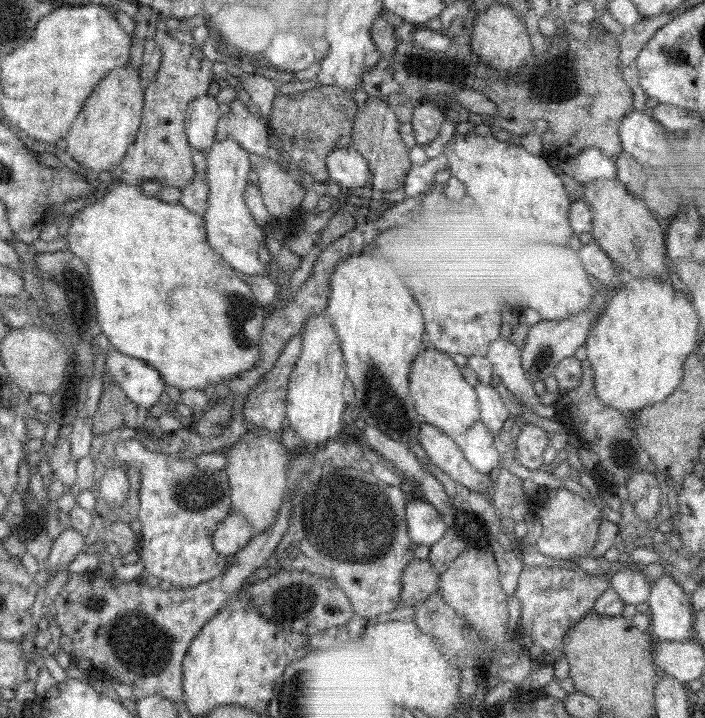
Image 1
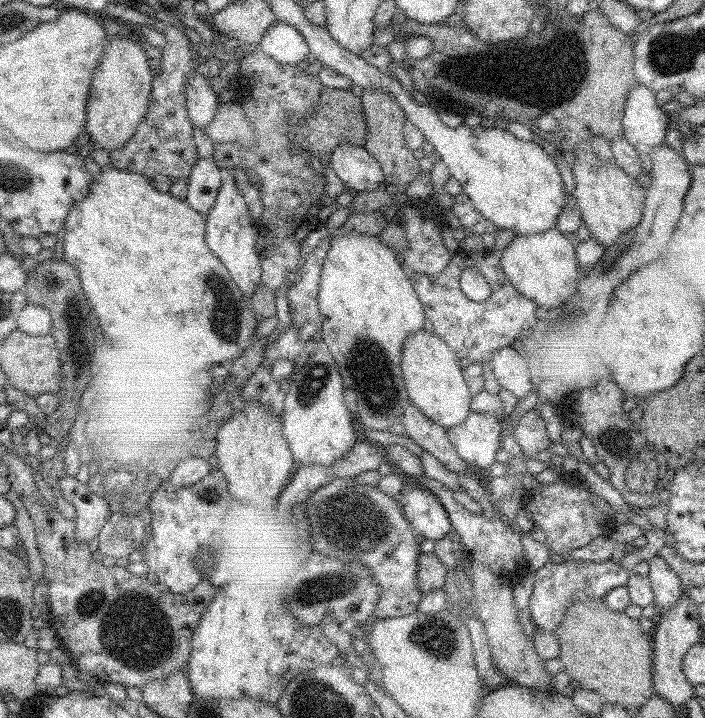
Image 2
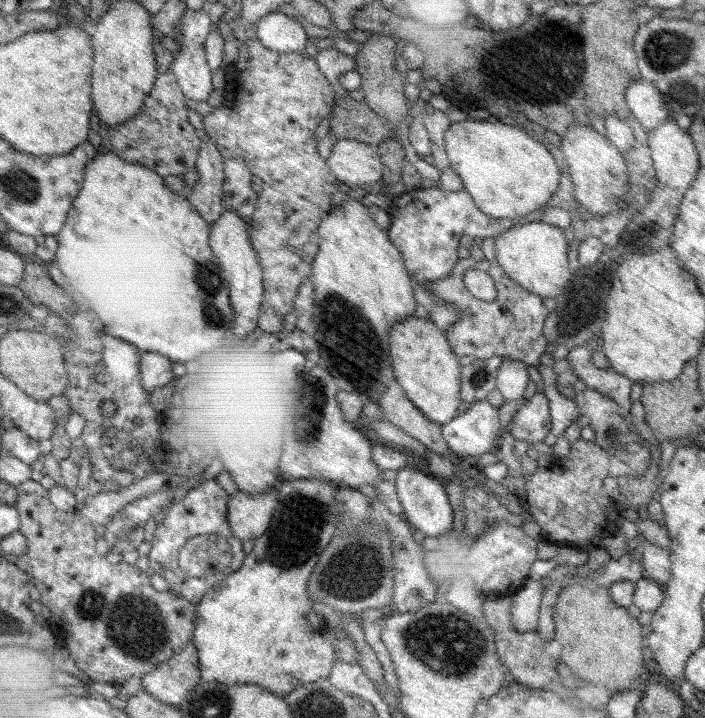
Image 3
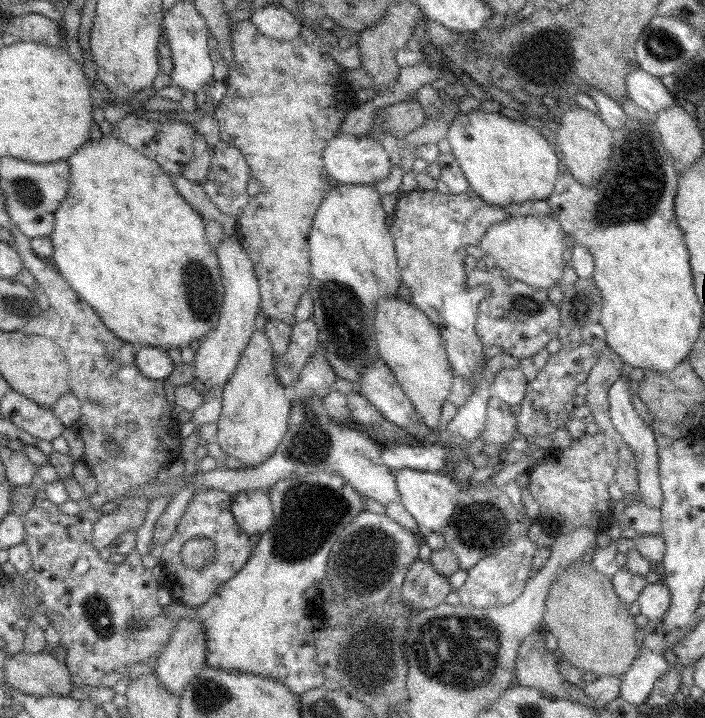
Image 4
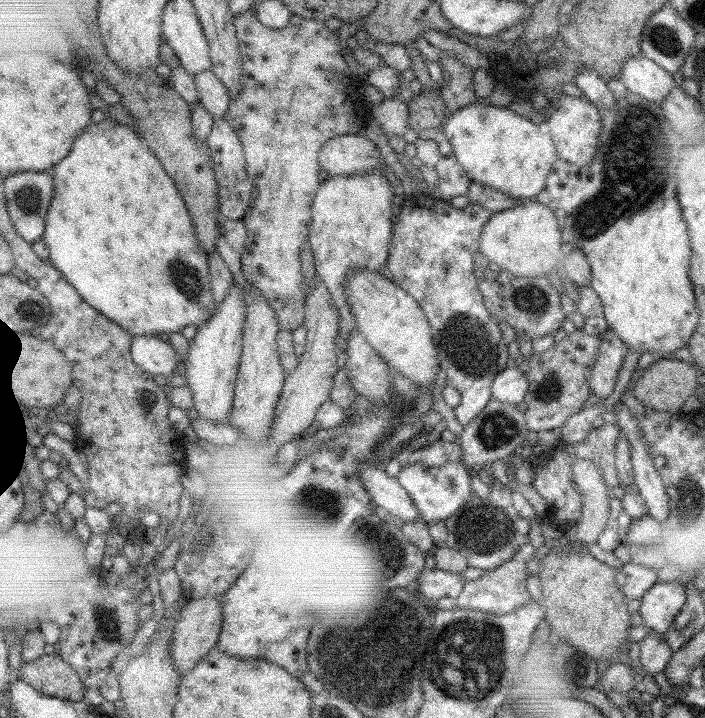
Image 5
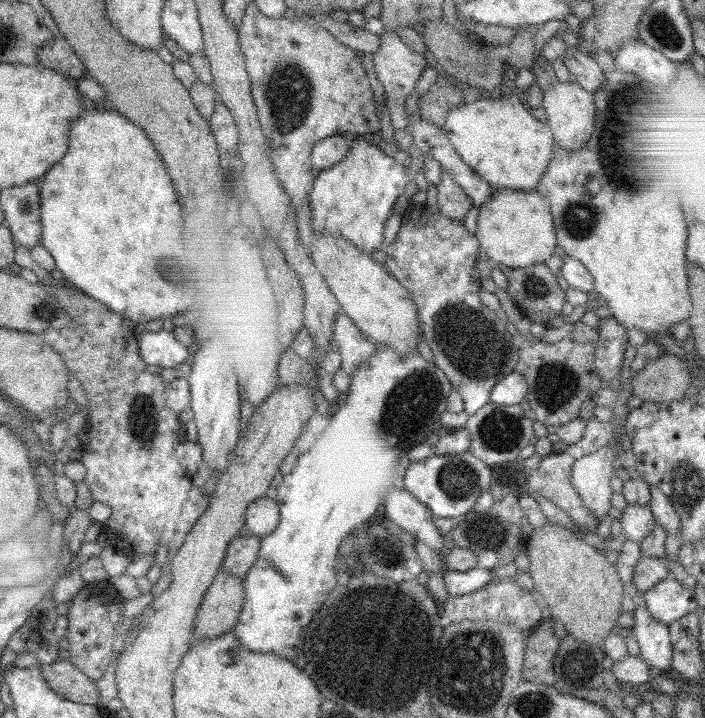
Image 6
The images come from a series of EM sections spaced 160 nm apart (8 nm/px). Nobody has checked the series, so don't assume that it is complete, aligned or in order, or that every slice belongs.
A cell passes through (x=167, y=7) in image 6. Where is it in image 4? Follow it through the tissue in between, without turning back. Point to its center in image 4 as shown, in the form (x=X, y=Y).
(x=186, y=32)

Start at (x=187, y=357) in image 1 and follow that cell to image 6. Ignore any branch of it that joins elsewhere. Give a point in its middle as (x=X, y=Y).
(x=110, y=217)

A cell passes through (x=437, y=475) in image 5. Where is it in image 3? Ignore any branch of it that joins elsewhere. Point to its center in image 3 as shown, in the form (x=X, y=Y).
(x=425, y=505)

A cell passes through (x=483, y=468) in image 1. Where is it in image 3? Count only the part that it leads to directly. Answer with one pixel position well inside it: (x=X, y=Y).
(x=472, y=434)

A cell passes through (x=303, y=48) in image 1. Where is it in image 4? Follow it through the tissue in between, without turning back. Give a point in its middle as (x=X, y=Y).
(x=274, y=22)

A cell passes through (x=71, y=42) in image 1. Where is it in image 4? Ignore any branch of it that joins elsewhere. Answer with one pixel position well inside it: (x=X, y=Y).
(x=29, y=101)

